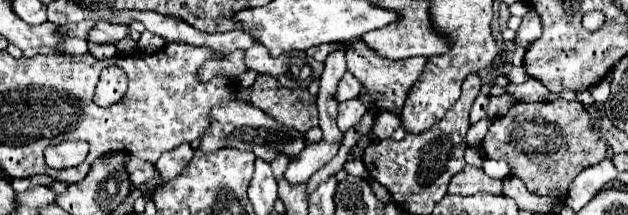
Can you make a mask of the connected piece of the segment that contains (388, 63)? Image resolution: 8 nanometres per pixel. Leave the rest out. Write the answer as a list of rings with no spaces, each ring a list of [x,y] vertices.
[[[354,40],[348,44],[348,50],[346,50],[346,62],[348,62],[348,70],[360,78],[360,82],[364,84],[364,88],[368,90],[370,94],[370,104],[368,104],[368,112],[366,116],[362,118],[362,122],[358,122],[356,126],[352,126],[348,132],[344,132],[344,146],[340,146],[338,154],[342,158],[346,158],[348,150],[358,142],[358,136],[360,138],[372,138],[372,130],[374,130],[374,124],[376,124],[376,118],[380,112],[388,110],[388,112],[394,112],[394,114],[400,114],[402,112],[402,106],[404,106],[404,100],[410,92],[410,88],[414,86],[414,82],[418,80],[418,76],[422,74],[424,66],[426,66],[426,60],[424,56],[418,56],[418,58],[406,58],[406,60],[390,60],[390,58],[384,58],[380,54],[376,54],[366,42],[362,40]]]

